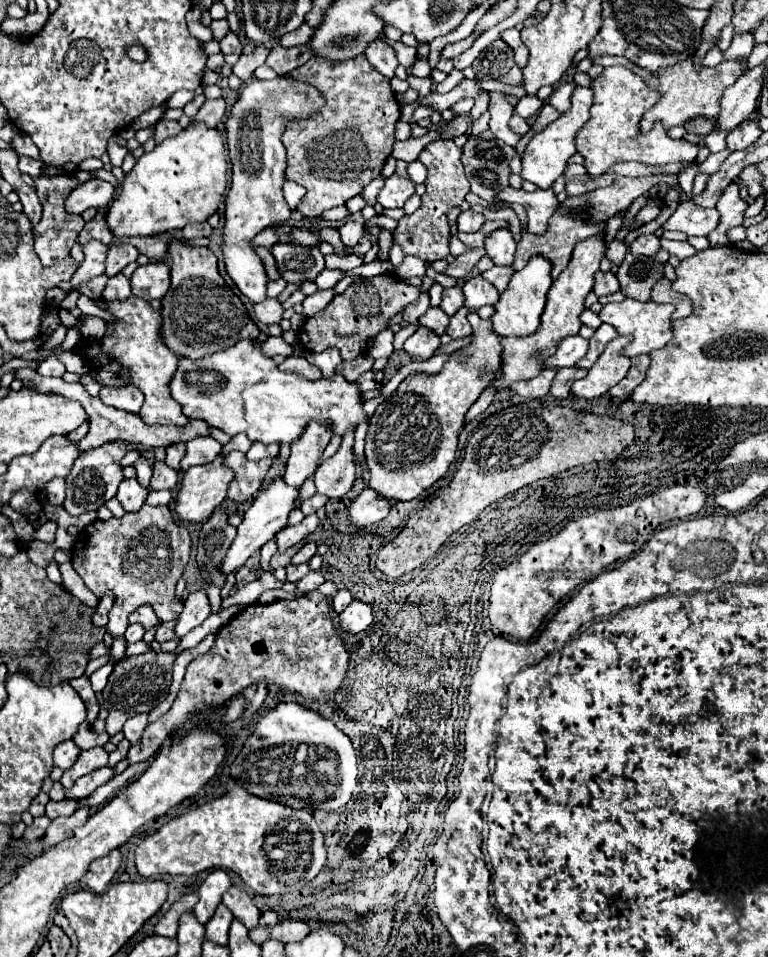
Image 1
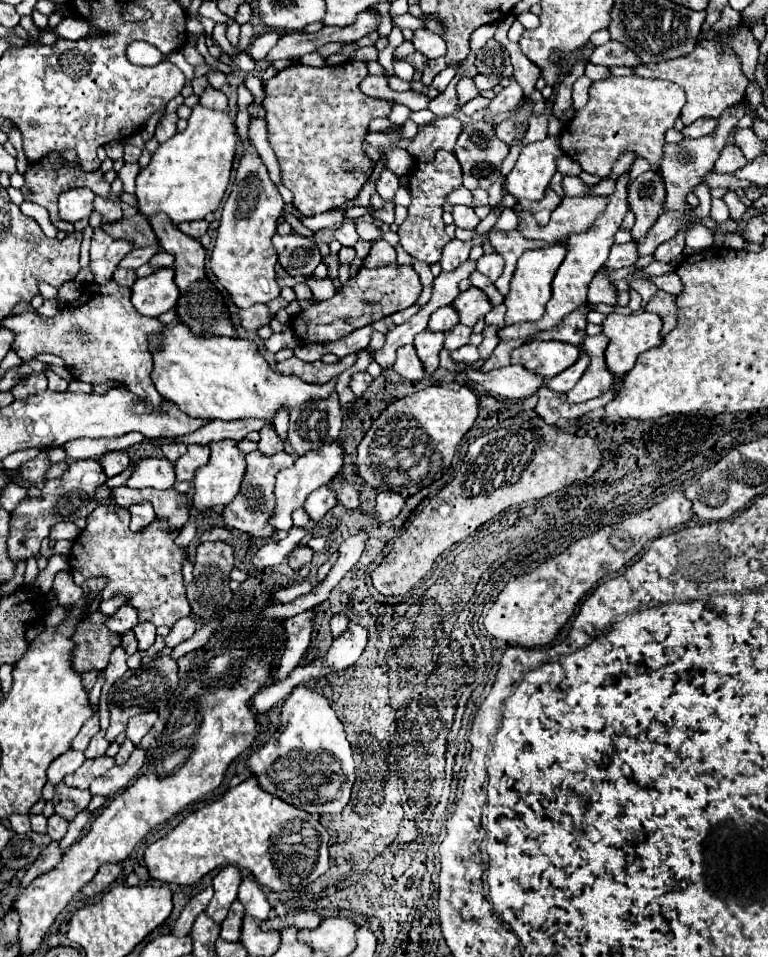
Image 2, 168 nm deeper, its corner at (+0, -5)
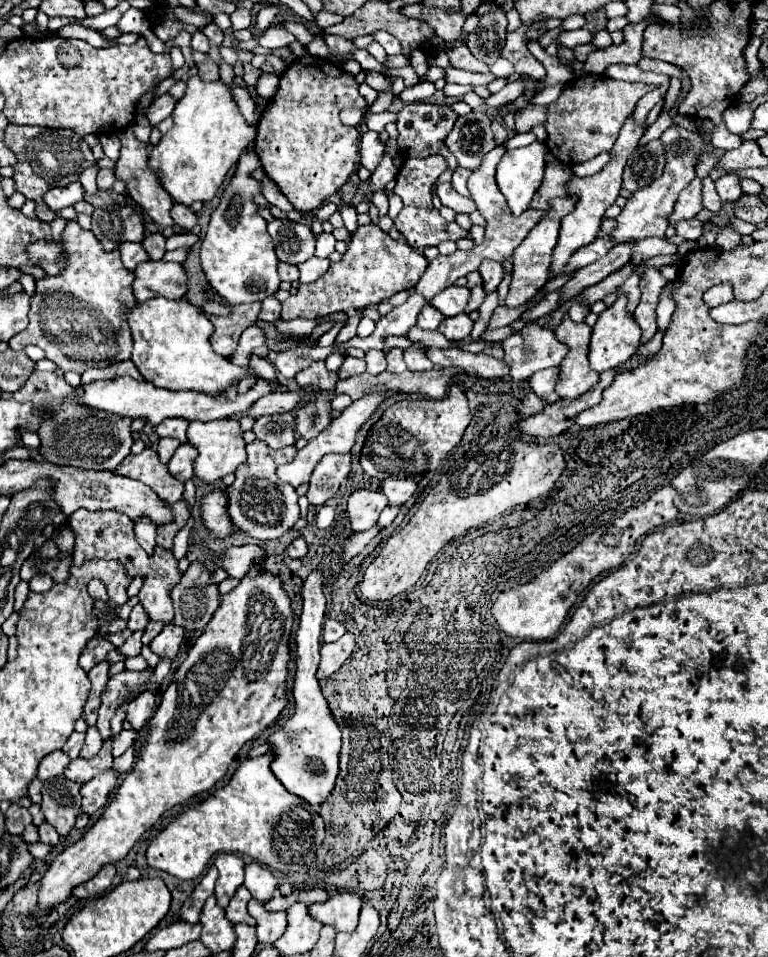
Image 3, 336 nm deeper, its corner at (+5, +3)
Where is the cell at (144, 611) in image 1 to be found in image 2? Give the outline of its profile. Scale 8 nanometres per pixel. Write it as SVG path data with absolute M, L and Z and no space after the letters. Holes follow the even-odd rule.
M142 622L134 626L134 634L138 638L138 648L140 650L148 650L154 644L156 638L156 626L152 626L152 622Z

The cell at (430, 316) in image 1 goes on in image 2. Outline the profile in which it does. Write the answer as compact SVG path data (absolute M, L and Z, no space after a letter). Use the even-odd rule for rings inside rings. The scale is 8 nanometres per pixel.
M422 330L414 338L414 348L424 362L424 368L428 374L432 374L438 368L438 352L444 346L444 332L432 332L432 330Z

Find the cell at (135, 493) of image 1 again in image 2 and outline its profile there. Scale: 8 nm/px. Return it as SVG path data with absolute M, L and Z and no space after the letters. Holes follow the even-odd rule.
M140 502L140 504L132 504L130 508L130 514L132 514L132 522L130 522L130 530L140 530L144 526L148 526L152 520L154 520L154 508L150 506L150 502Z

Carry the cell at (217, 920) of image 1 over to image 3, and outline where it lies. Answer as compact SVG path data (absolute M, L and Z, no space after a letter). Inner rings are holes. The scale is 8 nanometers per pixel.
M241 886L241 888L235 892L235 896L231 898L229 906L225 908L227 918L229 918L233 924L245 922L245 924L249 924L249 926L255 926L255 918L251 918L249 912L247 912L247 902L249 902L249 900L251 900L249 890L247 890L245 886Z

